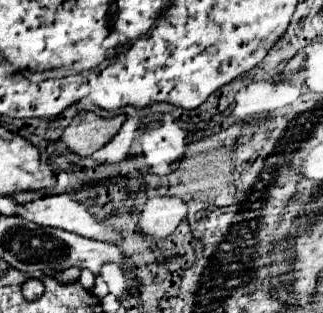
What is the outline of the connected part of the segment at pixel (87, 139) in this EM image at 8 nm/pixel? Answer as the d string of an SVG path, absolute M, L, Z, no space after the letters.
M79 112L69 128L65 128L61 140L67 144L67 148L79 156L91 156L95 150L103 148L115 132L123 126L125 116L115 118L99 118L93 112Z

